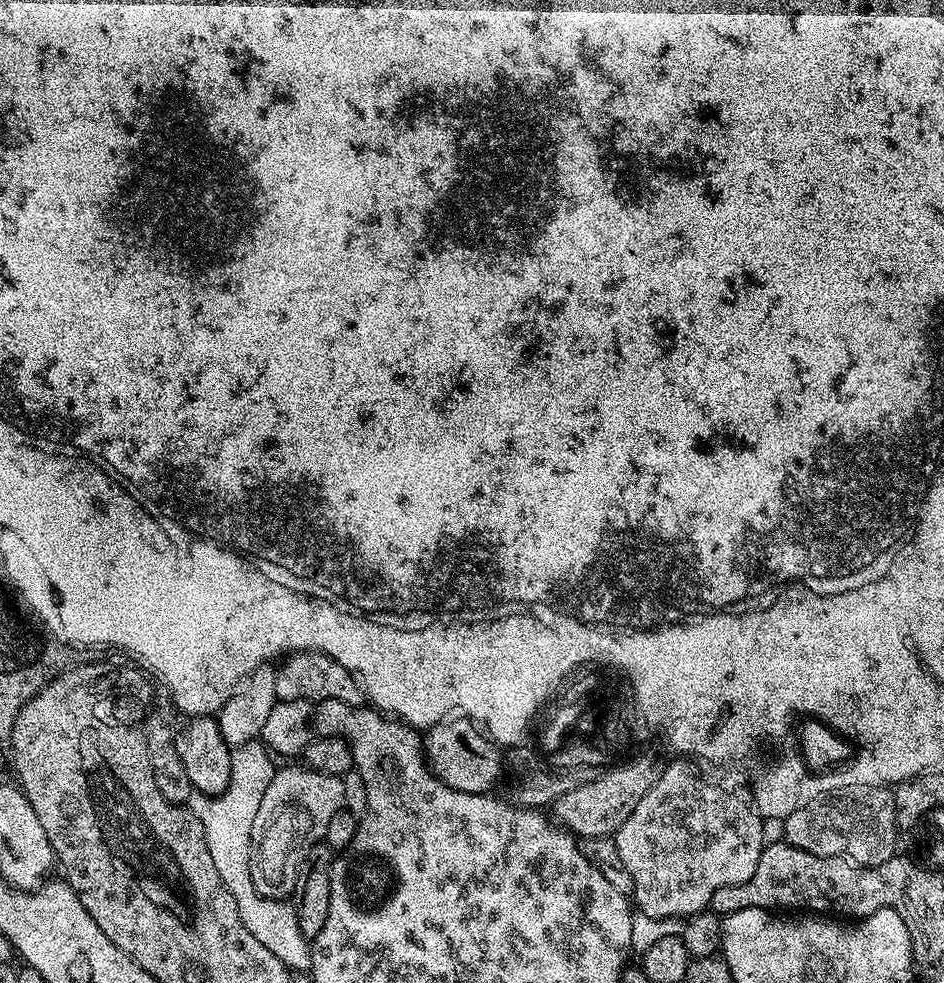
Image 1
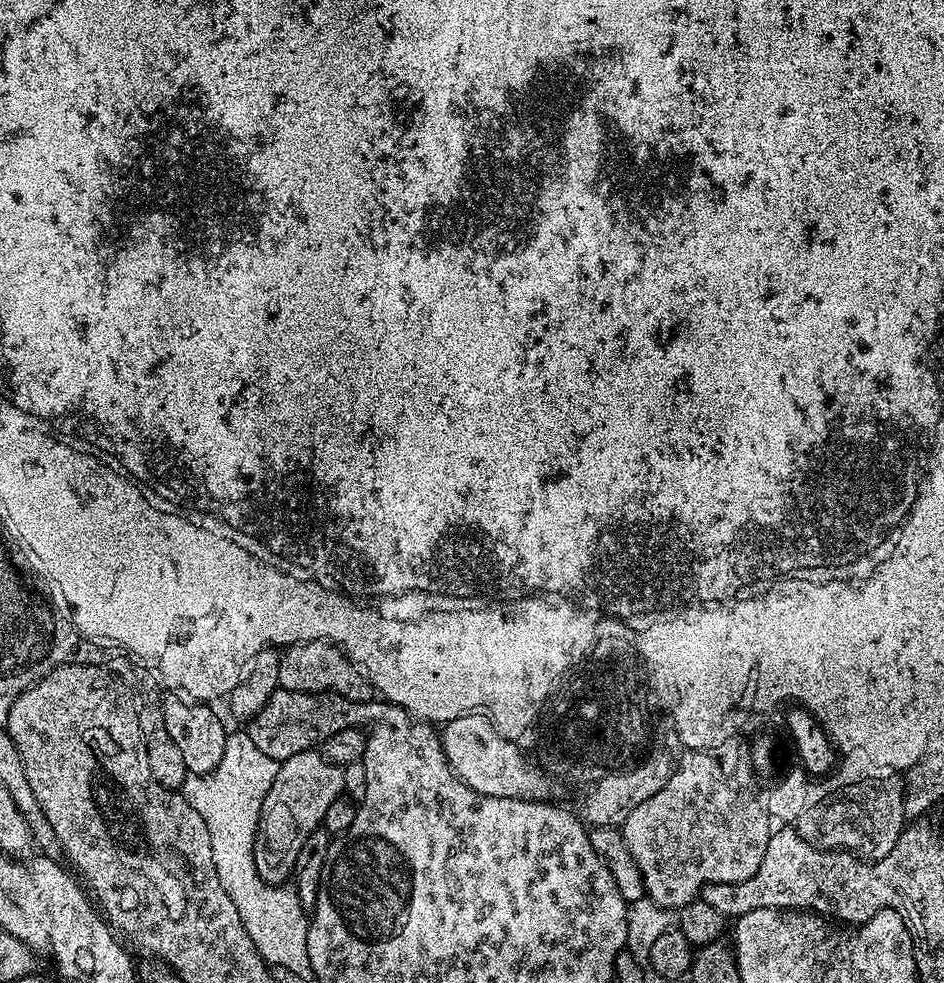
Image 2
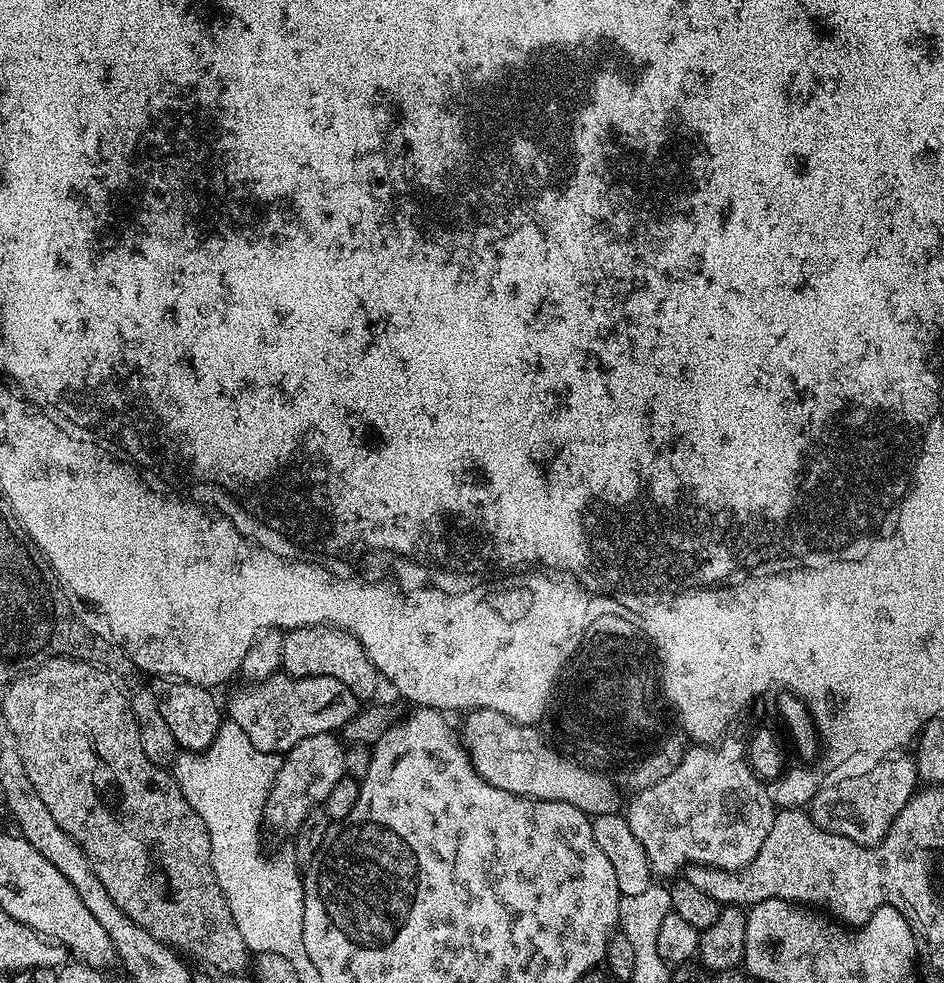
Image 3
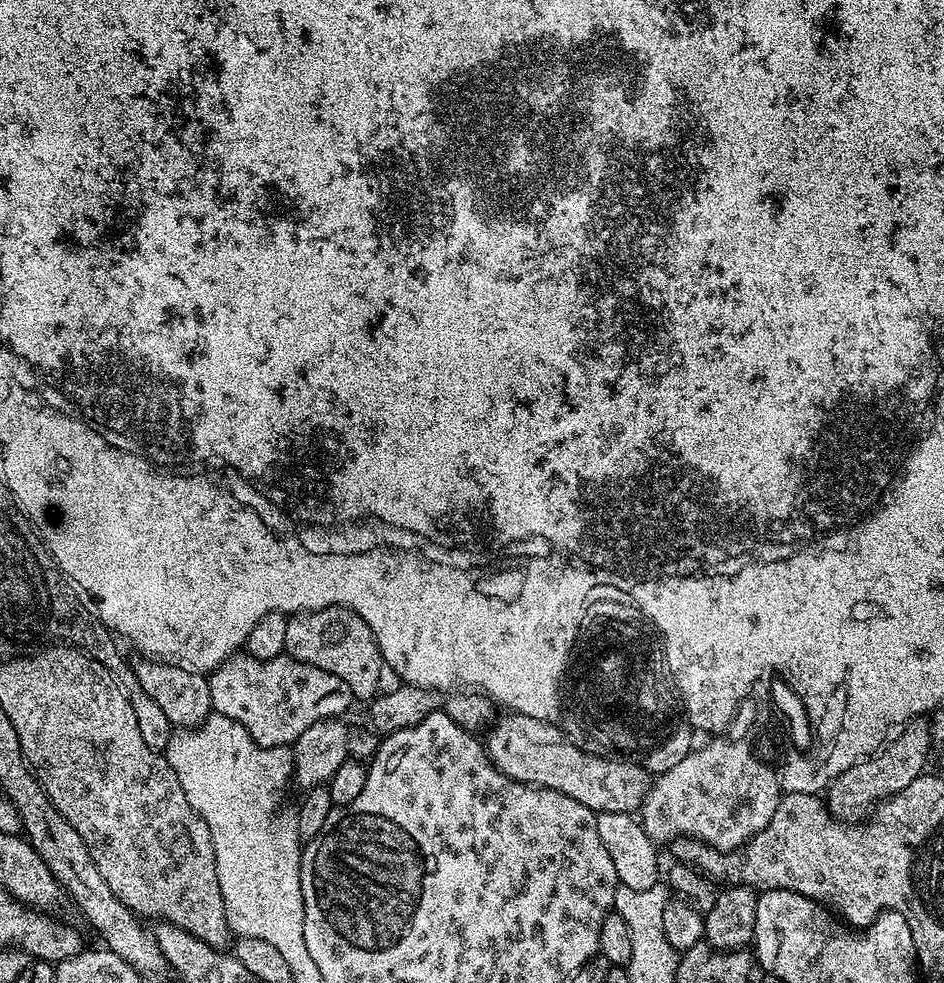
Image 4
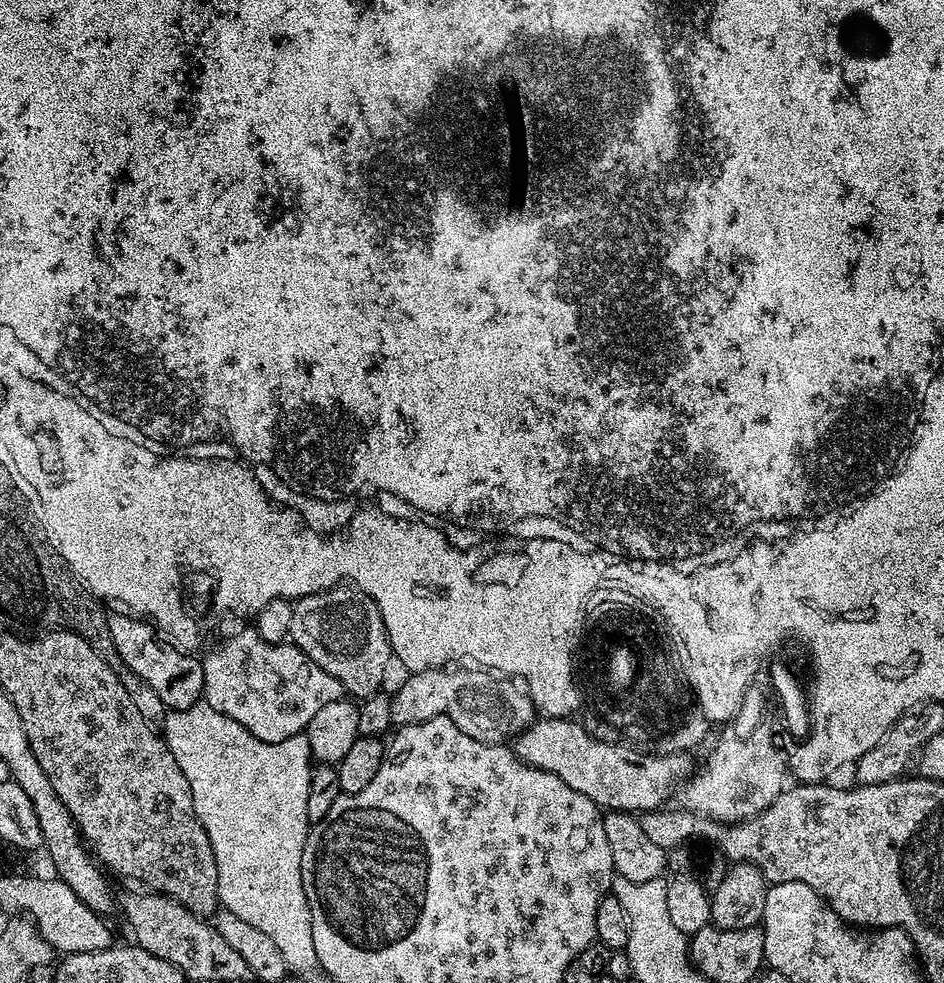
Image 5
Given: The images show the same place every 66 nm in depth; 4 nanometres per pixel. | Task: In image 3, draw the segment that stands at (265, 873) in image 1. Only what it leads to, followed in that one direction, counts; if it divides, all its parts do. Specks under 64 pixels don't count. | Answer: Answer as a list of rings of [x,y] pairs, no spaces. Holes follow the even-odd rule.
[[[323,732],[310,734],[310,738],[302,738],[298,746],[283,753],[280,769],[264,807],[264,824],[276,832],[295,834],[302,822],[306,822],[306,818],[314,809],[323,805],[330,790],[334,790],[336,783],[346,775],[345,749],[345,741],[336,732]]]

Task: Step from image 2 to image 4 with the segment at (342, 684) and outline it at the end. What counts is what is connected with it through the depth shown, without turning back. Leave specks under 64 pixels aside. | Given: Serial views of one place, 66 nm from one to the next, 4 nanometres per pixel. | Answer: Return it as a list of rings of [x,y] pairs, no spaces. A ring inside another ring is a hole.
[[[337,607],[293,615],[286,626],[284,651],[296,660],[342,678],[357,701],[371,701],[381,691],[380,675],[386,672],[386,665],[370,626],[366,626],[361,616]]]

